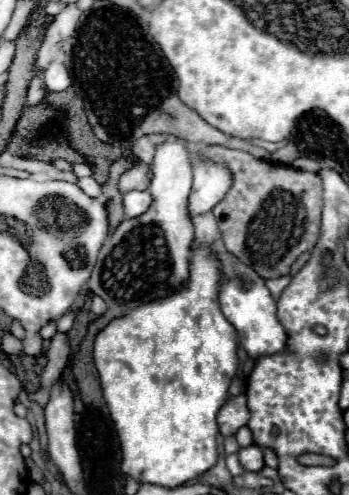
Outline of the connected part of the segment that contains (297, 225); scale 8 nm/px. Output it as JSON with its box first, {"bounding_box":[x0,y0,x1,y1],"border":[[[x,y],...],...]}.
{"bounding_box":[198,146,320,280],"border":[[[204,146],[198,154],[224,162],[234,172],[234,186],[214,206],[214,216],[218,220],[226,250],[246,266],[254,268],[264,280],[286,276],[296,258],[302,252],[312,250],[320,236],[320,176],[316,172],[304,172],[292,166],[256,160],[248,152],[224,146]]]}

